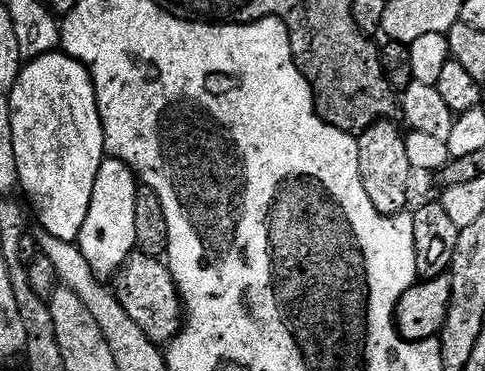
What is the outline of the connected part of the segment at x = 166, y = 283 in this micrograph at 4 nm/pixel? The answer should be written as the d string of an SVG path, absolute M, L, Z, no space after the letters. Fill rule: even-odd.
M134 253L126 259L115 276L115 294L118 301L127 309L127 317L143 329L143 333L158 345L167 345L176 335L181 334L183 326L183 304L175 281L168 266L160 258Z

